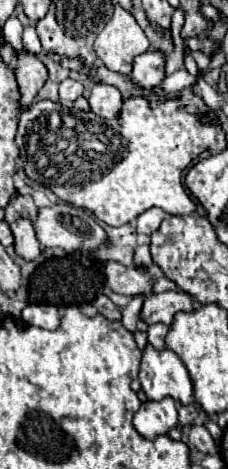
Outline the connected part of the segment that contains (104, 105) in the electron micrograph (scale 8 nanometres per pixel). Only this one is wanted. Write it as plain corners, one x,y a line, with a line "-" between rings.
95,83
91,89
89,105
95,115
101,119
115,119
121,115
121,91
107,83

